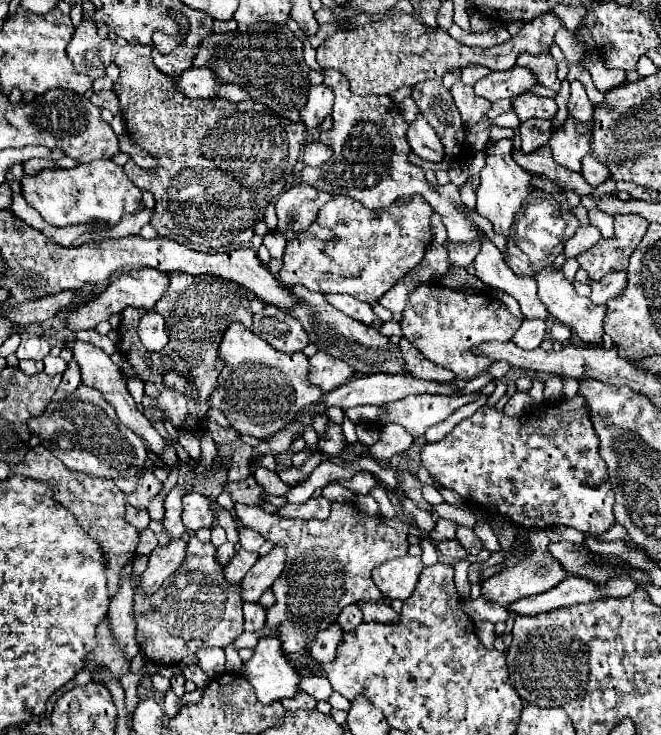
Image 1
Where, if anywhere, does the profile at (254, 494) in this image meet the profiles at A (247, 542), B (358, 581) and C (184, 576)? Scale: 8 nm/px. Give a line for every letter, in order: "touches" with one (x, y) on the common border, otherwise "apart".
A: apart
B: touches (247, 504)
C: apart

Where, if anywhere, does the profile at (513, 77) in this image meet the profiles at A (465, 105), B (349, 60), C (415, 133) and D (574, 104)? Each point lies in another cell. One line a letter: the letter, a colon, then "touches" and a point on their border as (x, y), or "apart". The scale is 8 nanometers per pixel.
A: touches (481, 96)
B: touches (503, 70)
C: apart
D: apart

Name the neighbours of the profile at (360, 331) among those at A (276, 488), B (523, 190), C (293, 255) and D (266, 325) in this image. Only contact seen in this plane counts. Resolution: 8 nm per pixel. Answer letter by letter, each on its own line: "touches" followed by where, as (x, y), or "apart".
A: apart
B: apart
C: touches (308, 288)
D: touches (298, 321)

